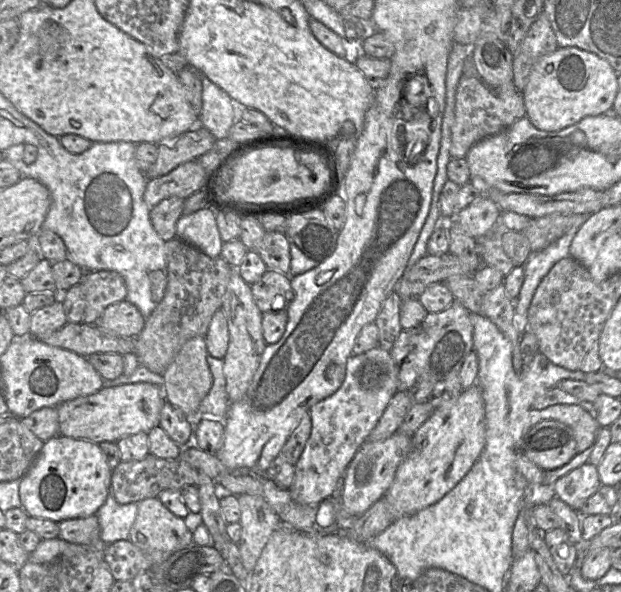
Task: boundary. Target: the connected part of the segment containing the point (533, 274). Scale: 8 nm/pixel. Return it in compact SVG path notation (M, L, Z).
M572 226L562 237L545 249L531 251L522 265L524 270L523 283L518 296L512 299L513 323L519 334L527 331L528 309L538 285L558 261L569 257L569 247L578 229Z

